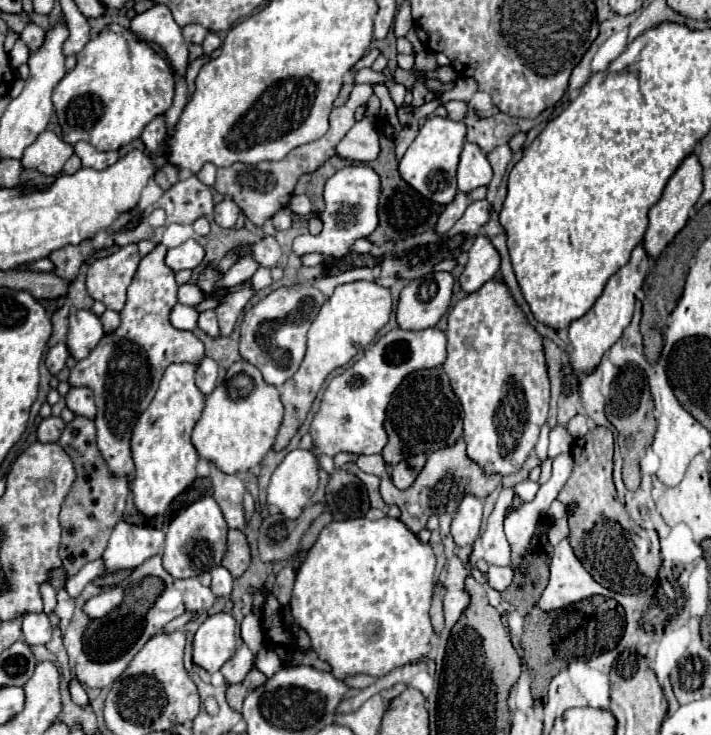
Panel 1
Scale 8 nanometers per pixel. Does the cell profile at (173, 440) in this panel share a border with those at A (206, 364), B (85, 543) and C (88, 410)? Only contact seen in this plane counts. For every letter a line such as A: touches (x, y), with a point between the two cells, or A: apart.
A: touches (196, 382)
B: touches (129, 490)
C: apart

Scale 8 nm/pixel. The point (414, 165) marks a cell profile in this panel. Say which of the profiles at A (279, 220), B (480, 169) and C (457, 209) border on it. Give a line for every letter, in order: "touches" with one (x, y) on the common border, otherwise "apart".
A: apart
B: touches (457, 166)
C: touches (452, 200)

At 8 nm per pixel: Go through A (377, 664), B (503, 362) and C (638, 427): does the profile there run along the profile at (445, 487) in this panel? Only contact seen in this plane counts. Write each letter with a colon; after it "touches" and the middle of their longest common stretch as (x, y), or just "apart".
A: touches (407, 527)
B: touches (477, 463)
C: apart

